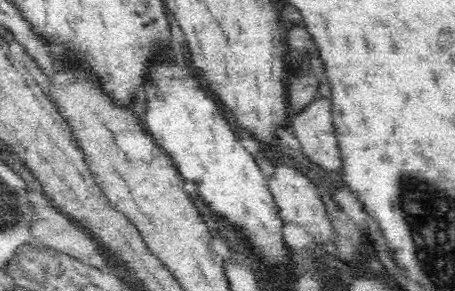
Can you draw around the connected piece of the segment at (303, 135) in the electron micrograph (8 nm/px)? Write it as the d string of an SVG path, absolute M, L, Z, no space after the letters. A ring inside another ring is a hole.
M315 98L300 113L292 114L289 122L304 156L328 173L340 172L342 167L330 106L330 100Z

